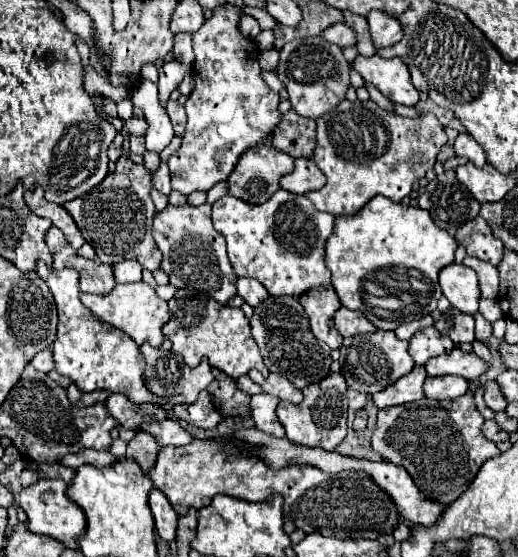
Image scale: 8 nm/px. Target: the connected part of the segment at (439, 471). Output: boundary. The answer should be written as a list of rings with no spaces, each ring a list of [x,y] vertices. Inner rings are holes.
[[[472,392],[448,402],[422,398],[378,412],[372,448],[388,462],[404,466],[426,498],[452,504],[472,484],[482,464],[500,454],[496,444],[482,436],[482,424],[484,418],[476,410]]]

